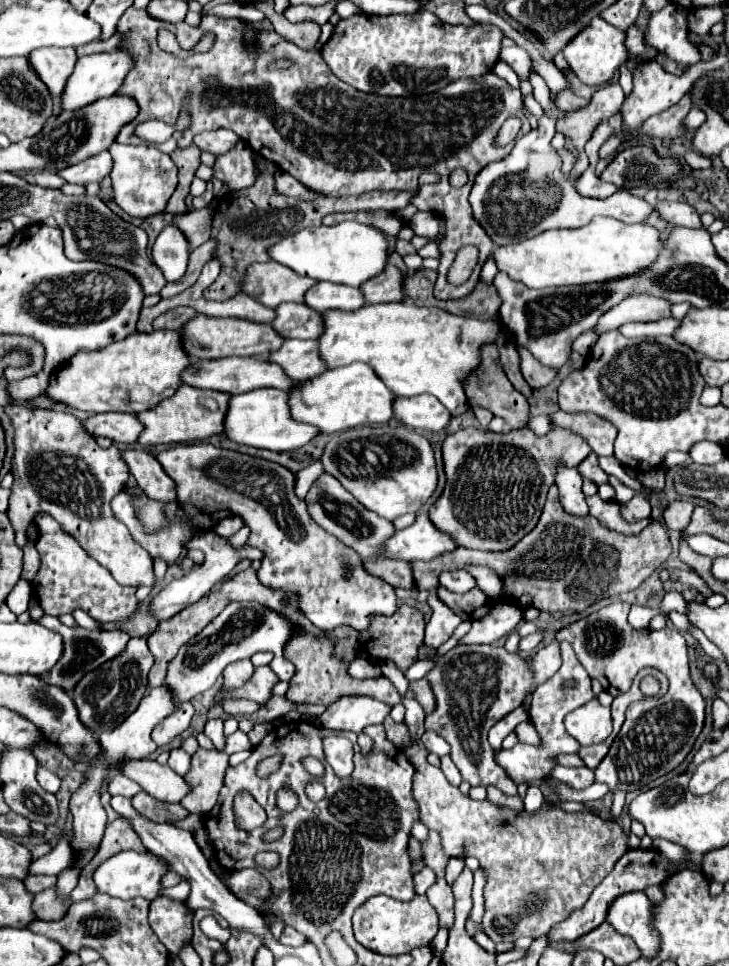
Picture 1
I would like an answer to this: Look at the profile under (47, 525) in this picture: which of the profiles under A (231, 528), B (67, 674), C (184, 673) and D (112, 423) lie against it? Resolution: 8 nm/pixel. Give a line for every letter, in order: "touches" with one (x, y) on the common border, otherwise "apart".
A: apart
B: touches (51, 615)
C: apart
D: apart

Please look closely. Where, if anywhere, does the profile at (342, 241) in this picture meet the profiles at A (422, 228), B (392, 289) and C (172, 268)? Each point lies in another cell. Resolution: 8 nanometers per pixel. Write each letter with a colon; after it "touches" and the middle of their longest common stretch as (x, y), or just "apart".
A: apart
B: touches (375, 276)
C: apart

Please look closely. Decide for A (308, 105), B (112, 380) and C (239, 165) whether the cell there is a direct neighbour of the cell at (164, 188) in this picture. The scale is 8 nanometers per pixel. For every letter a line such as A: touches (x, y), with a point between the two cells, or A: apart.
A: touches (130, 144)
B: apart
C: apart

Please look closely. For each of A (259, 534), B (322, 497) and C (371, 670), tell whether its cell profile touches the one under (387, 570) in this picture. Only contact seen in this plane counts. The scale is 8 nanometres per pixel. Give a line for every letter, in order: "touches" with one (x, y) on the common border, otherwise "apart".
A: touches (376, 575)
B: touches (373, 560)
C: apart

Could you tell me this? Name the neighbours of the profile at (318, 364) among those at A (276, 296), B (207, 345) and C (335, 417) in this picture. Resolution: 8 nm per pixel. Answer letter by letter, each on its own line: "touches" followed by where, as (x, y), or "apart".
A: apart
B: touches (277, 350)
C: touches (316, 375)

